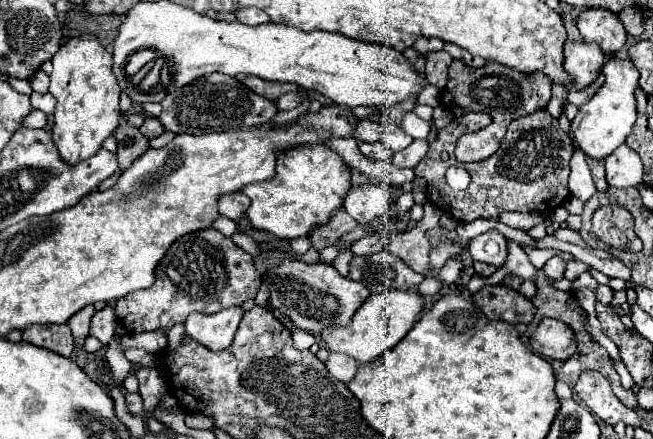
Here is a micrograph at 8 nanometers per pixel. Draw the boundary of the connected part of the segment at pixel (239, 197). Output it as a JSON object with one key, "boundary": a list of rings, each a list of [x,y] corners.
{"boundary":[[[233,192],[233,194],[223,194],[219,198],[219,214],[231,218],[231,220],[239,220],[245,210],[249,206],[249,198],[243,192]]]}

